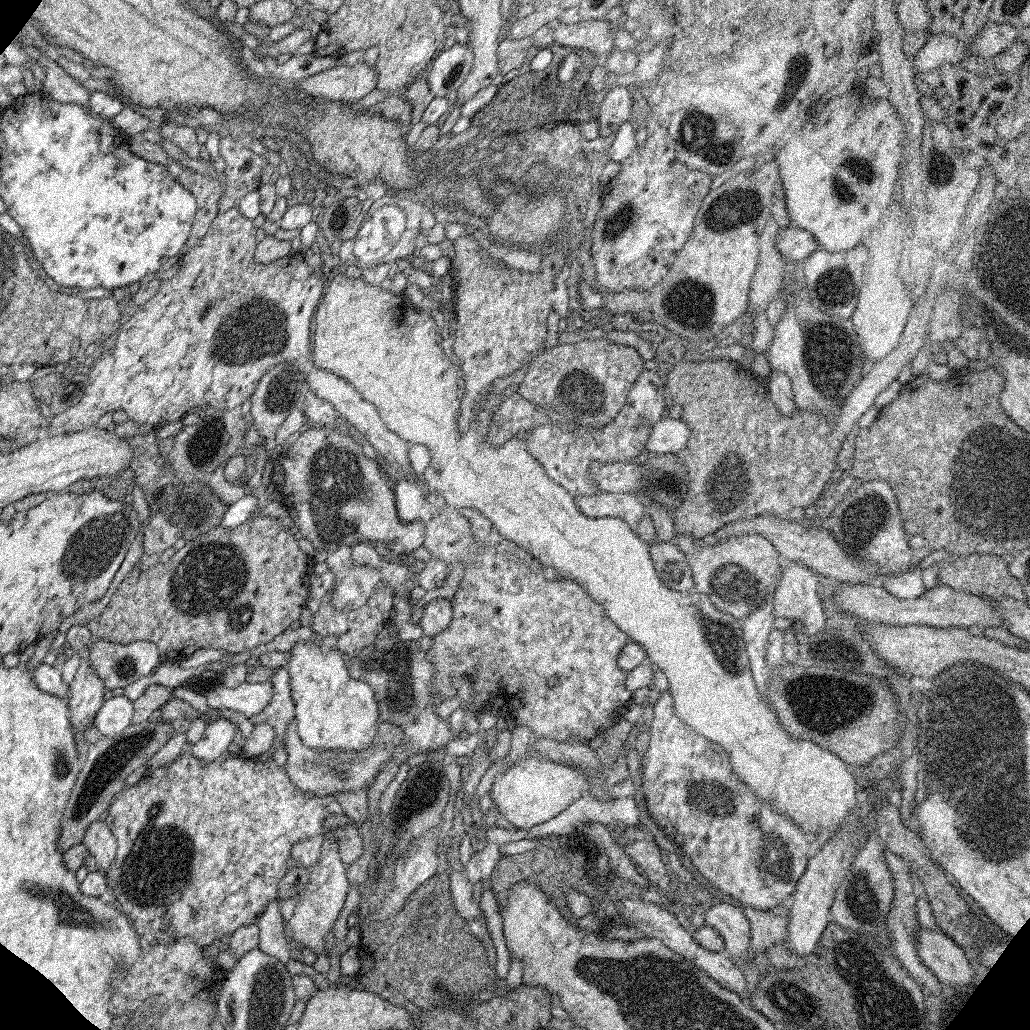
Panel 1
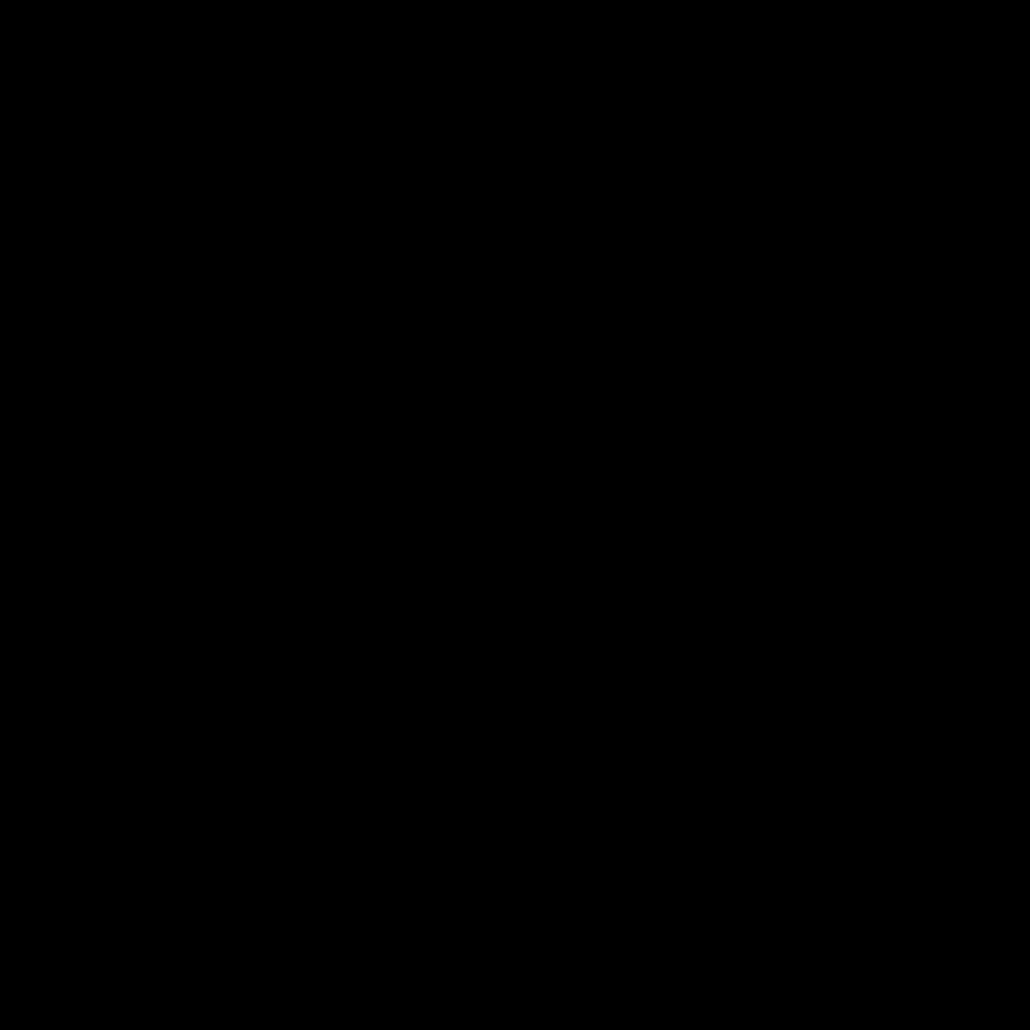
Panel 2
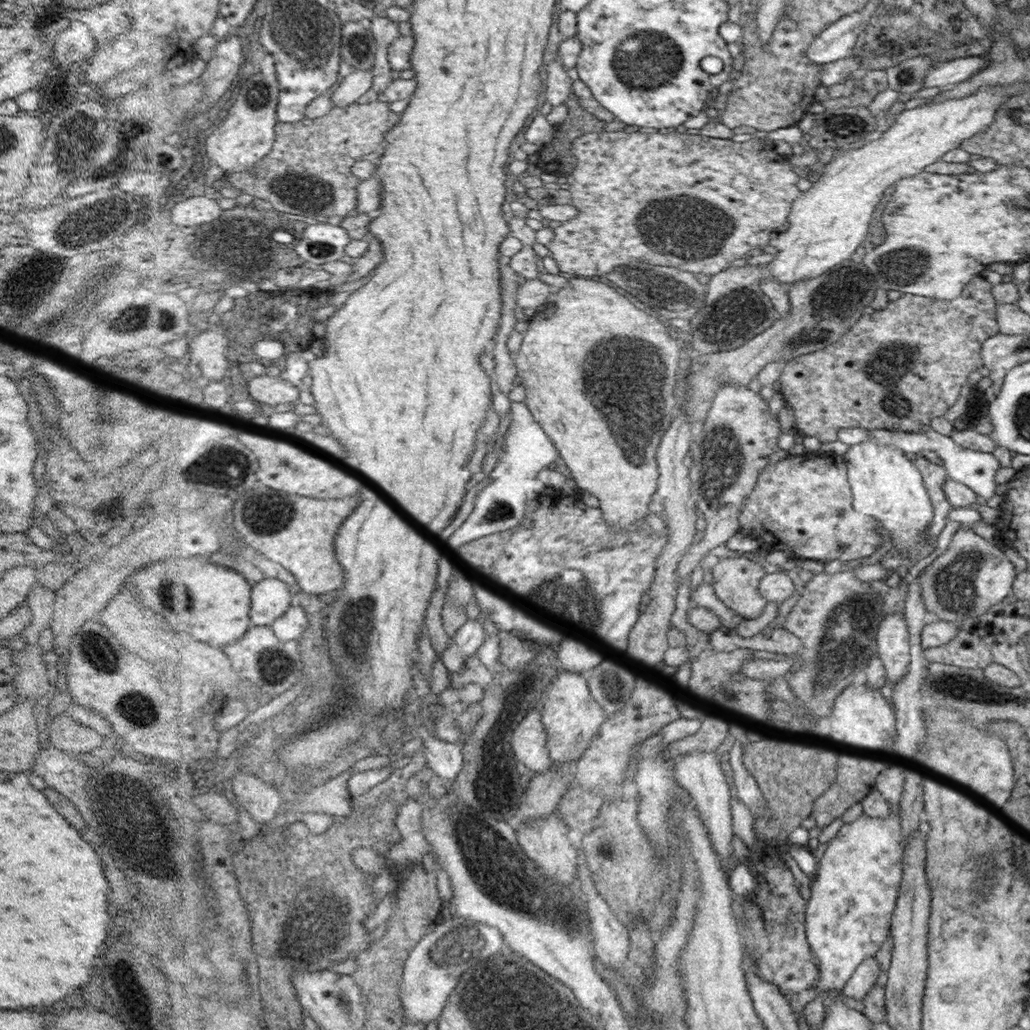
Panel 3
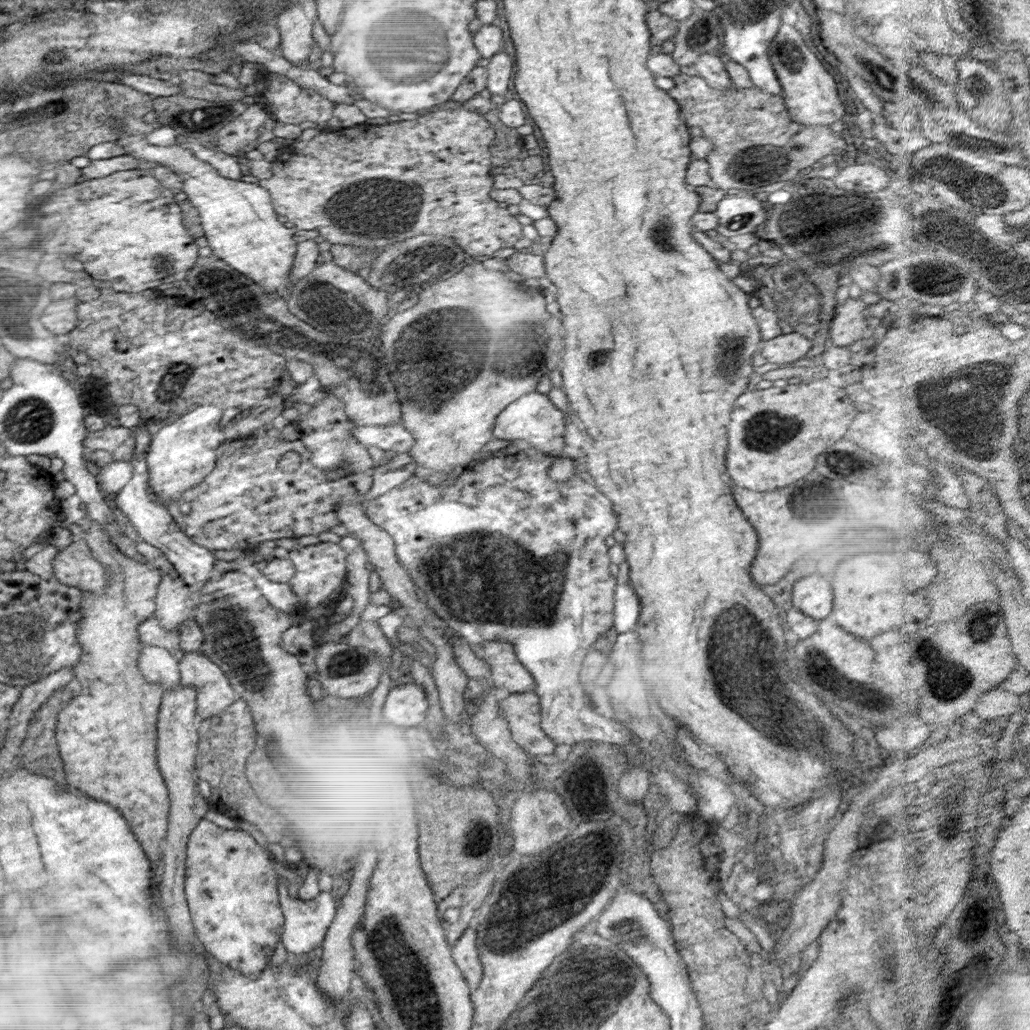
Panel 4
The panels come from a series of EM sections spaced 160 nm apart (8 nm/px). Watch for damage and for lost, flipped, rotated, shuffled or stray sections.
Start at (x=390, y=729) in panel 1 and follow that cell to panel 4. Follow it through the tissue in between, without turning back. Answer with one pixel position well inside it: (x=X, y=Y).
(x=73, y=566)

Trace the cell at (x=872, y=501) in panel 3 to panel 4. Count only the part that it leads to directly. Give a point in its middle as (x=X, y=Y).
(x=182, y=456)

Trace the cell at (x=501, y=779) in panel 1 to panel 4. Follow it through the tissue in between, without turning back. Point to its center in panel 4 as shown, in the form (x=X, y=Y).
(x=214, y=695)

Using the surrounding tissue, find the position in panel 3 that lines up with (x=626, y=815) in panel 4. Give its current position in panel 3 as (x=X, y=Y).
(x=463, y=819)

